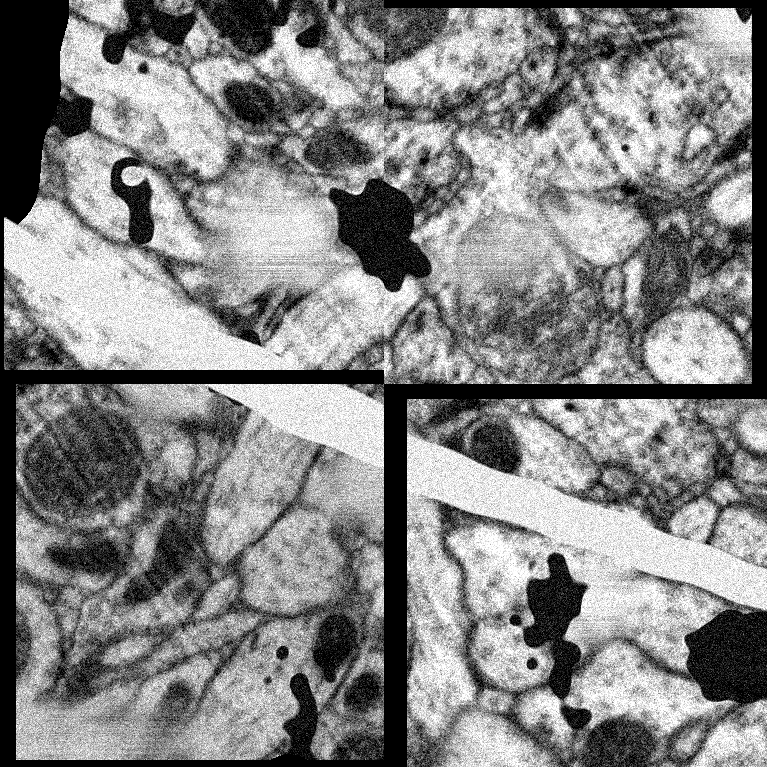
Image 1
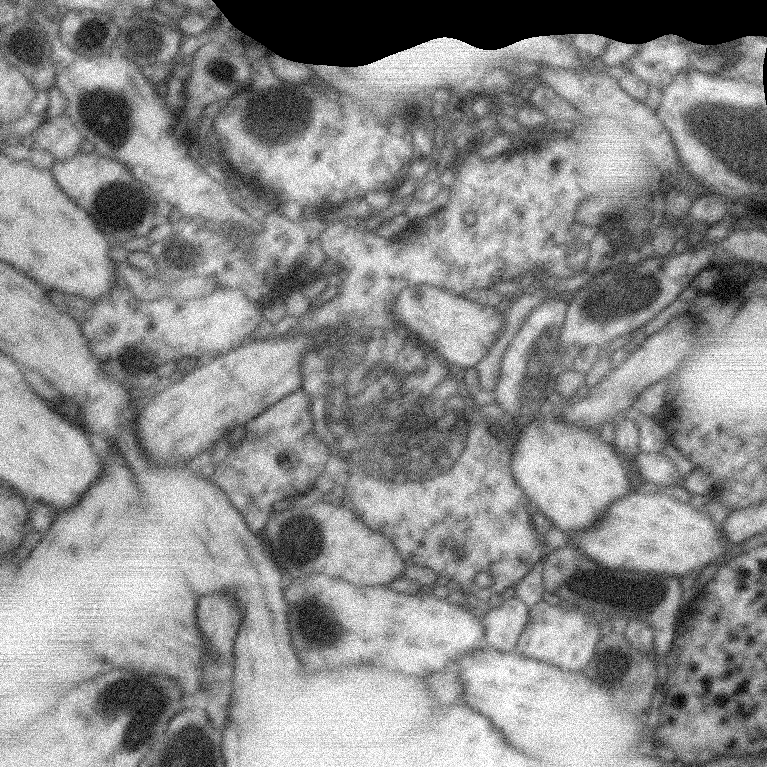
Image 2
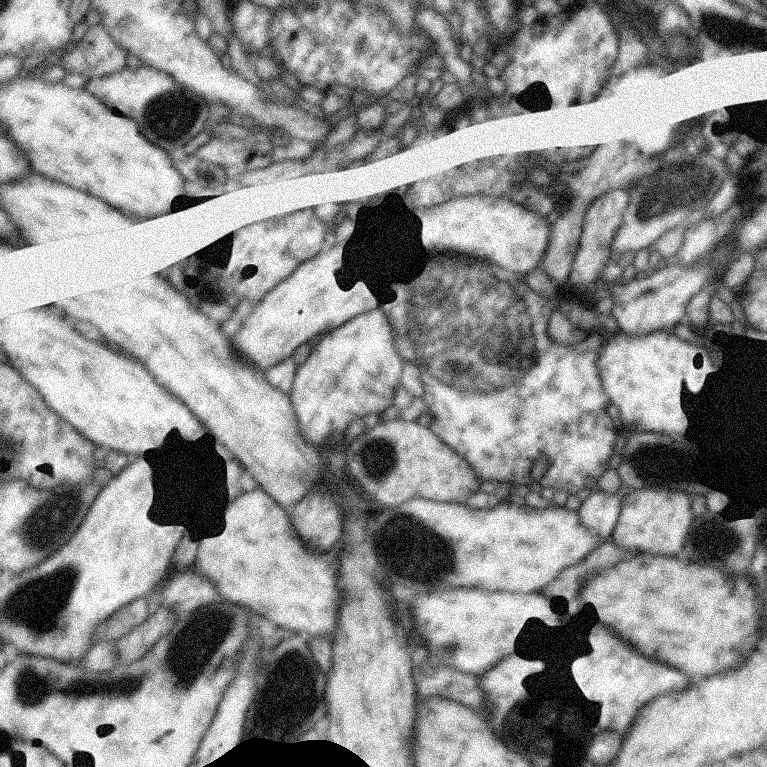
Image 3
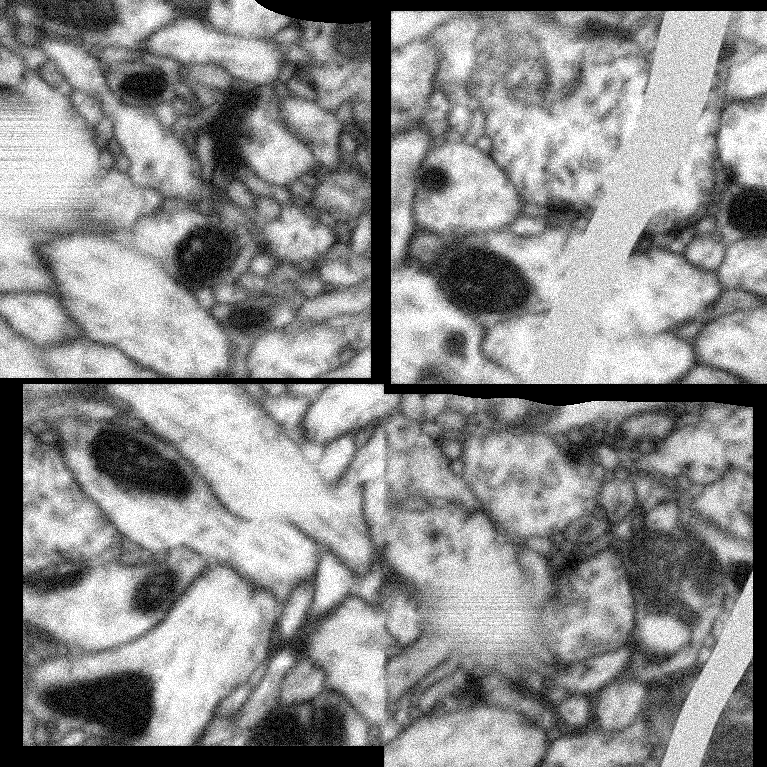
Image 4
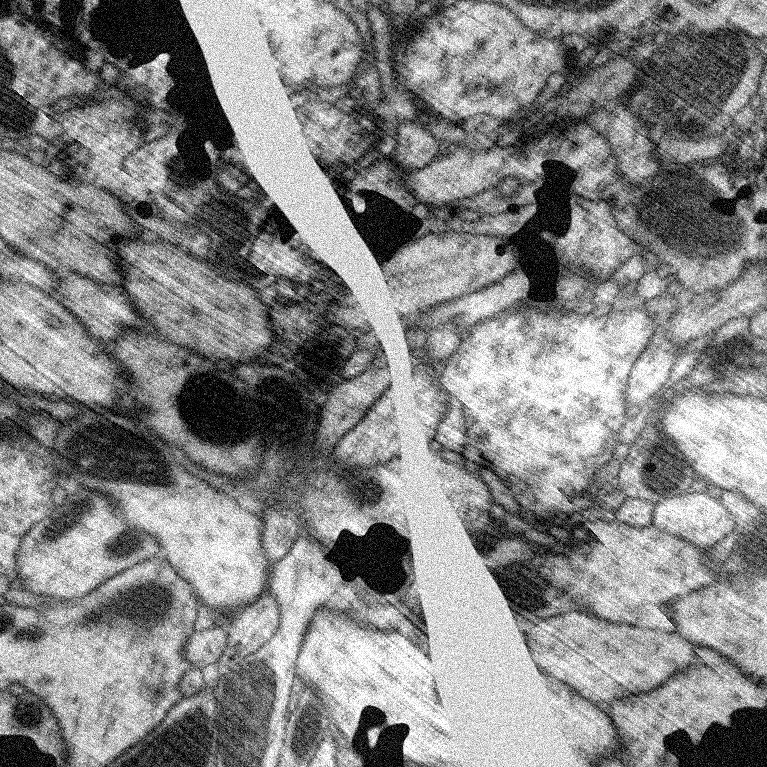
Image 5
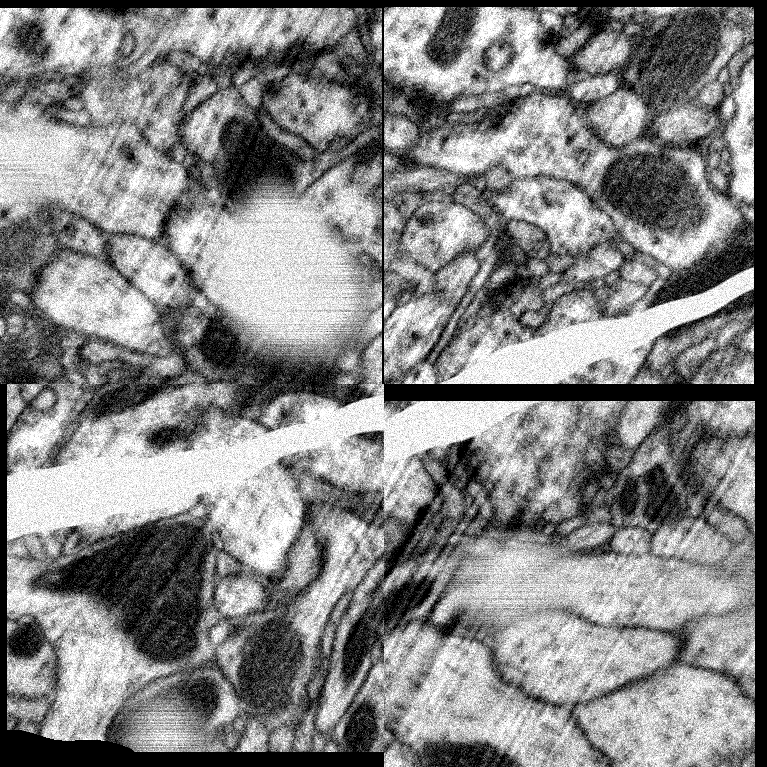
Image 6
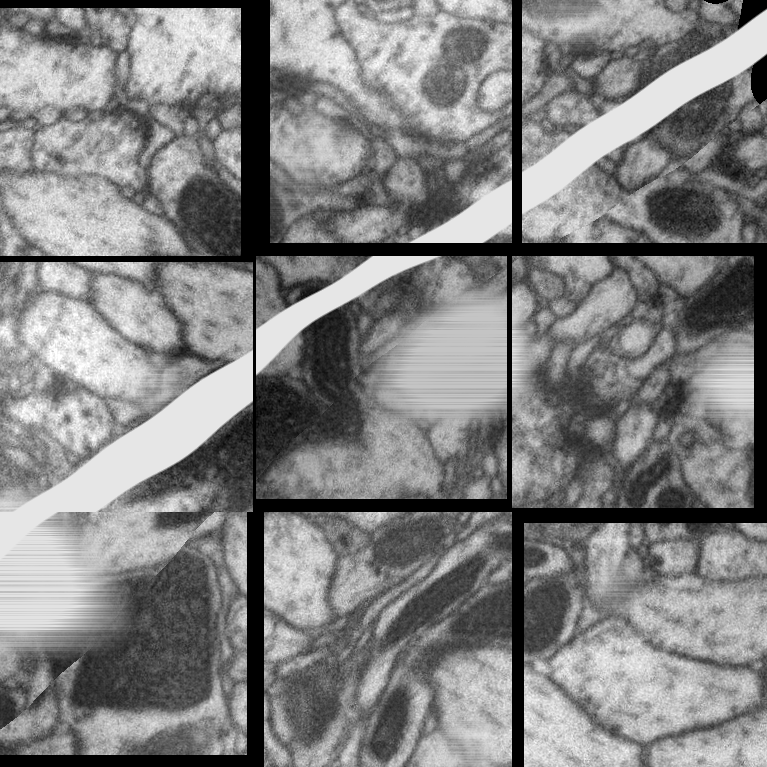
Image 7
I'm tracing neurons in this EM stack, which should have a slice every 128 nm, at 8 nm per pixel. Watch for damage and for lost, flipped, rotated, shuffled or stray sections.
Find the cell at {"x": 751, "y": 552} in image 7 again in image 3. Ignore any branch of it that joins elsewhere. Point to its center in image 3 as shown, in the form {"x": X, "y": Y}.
{"x": 651, "y": 521}

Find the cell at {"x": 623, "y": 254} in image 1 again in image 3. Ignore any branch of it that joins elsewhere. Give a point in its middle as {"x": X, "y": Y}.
{"x": 325, "y": 293}

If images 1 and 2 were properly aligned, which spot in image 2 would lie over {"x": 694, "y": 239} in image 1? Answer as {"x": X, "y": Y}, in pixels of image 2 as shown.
{"x": 568, "y": 340}

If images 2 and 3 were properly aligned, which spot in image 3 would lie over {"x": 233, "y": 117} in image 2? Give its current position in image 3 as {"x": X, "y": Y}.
{"x": 266, "y": 17}

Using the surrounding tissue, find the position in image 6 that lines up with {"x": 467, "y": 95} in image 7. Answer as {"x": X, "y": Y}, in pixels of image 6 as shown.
{"x": 470, "y": 61}

